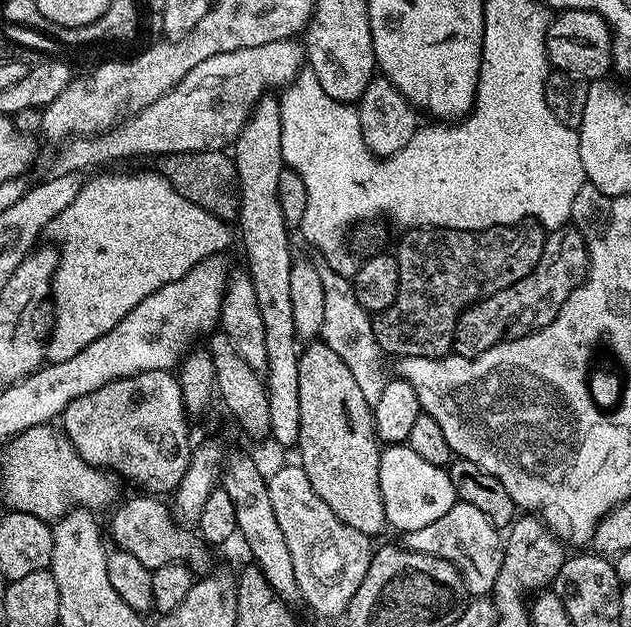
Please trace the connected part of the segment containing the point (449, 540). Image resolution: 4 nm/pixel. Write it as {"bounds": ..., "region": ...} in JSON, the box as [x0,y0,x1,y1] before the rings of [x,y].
{"bounds":[405,500,503,598],"region":[[[456,500],[455,505],[449,507],[449,511],[445,511],[445,515],[441,515],[441,519],[436,519],[434,523],[429,523],[429,527],[421,527],[417,531],[406,534],[405,545],[406,548],[418,553],[445,559],[449,564],[455,566],[460,575],[462,575],[467,592],[472,598],[486,598],[494,590],[495,580],[501,571],[501,563],[503,562],[503,541],[497,526],[489,519],[485,519],[485,515],[481,511],[477,511],[477,507],[473,507],[464,501]]]}

